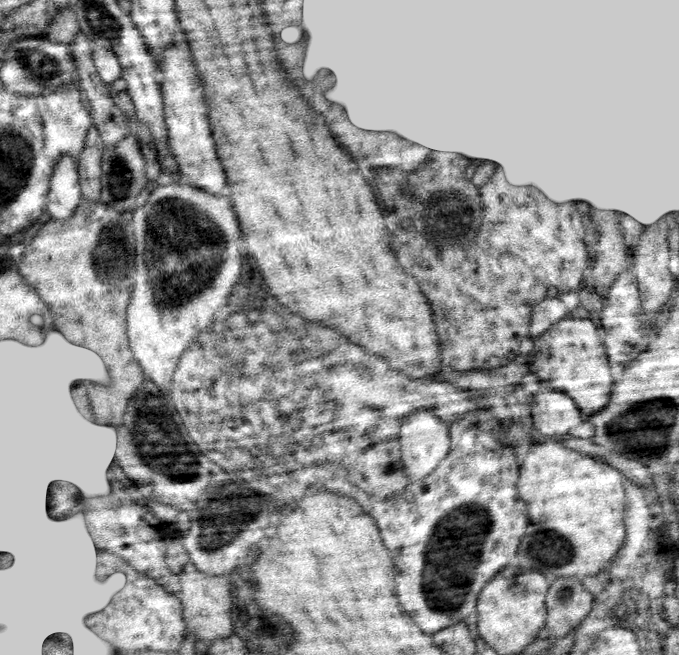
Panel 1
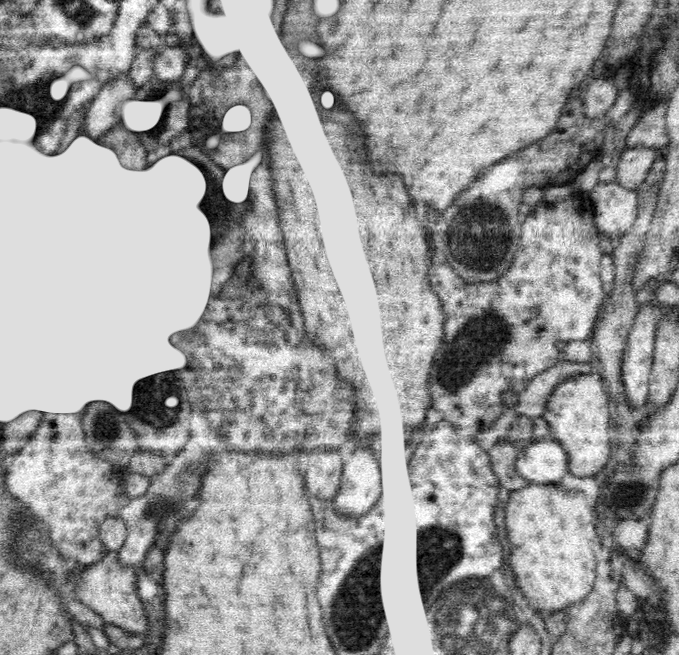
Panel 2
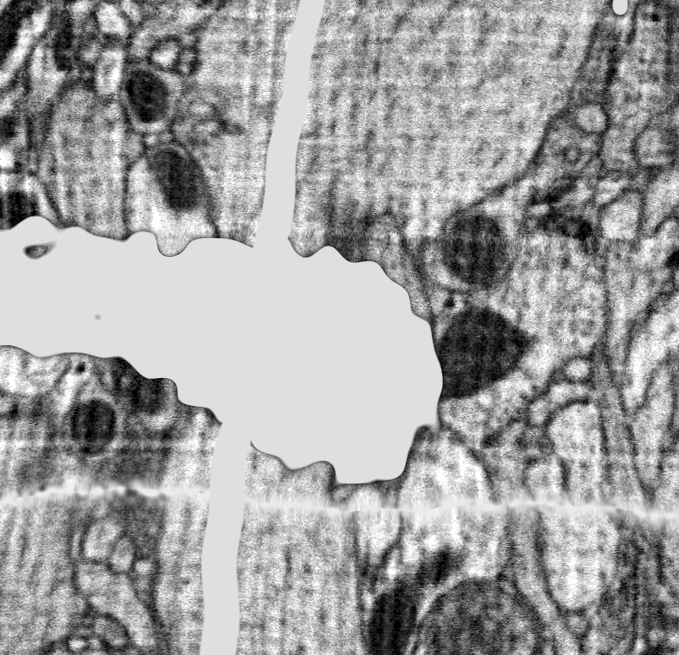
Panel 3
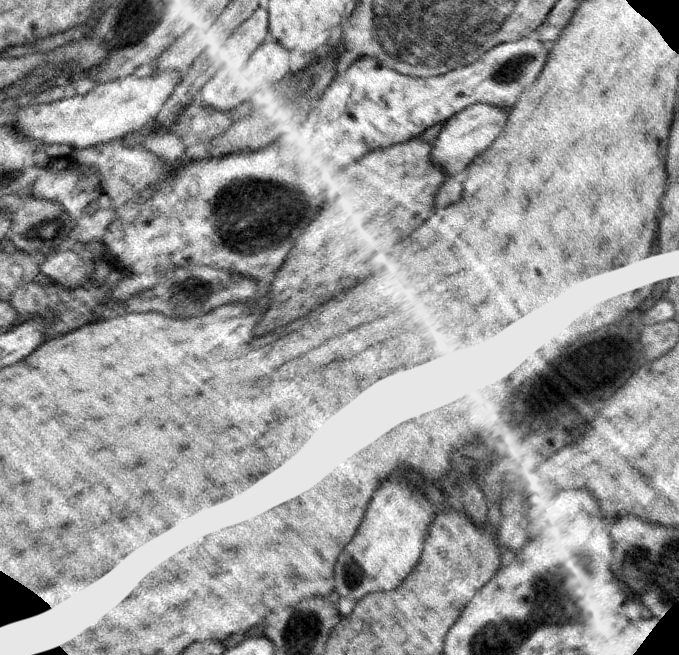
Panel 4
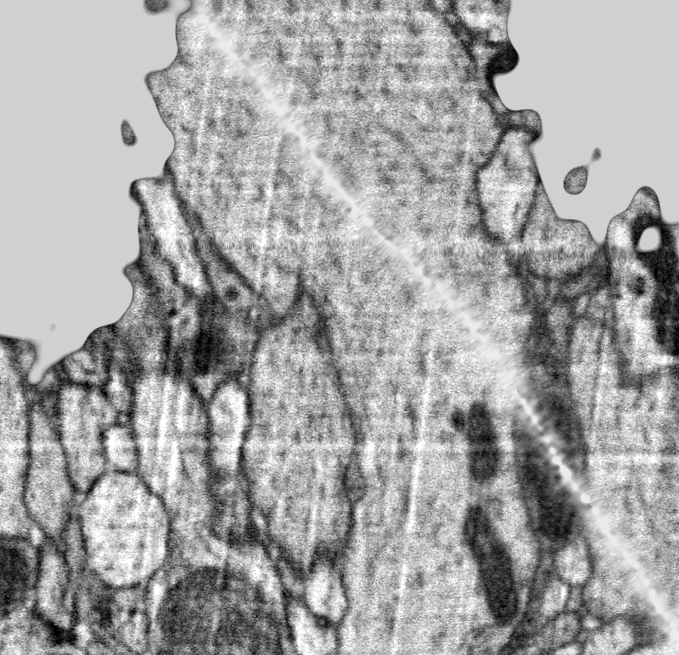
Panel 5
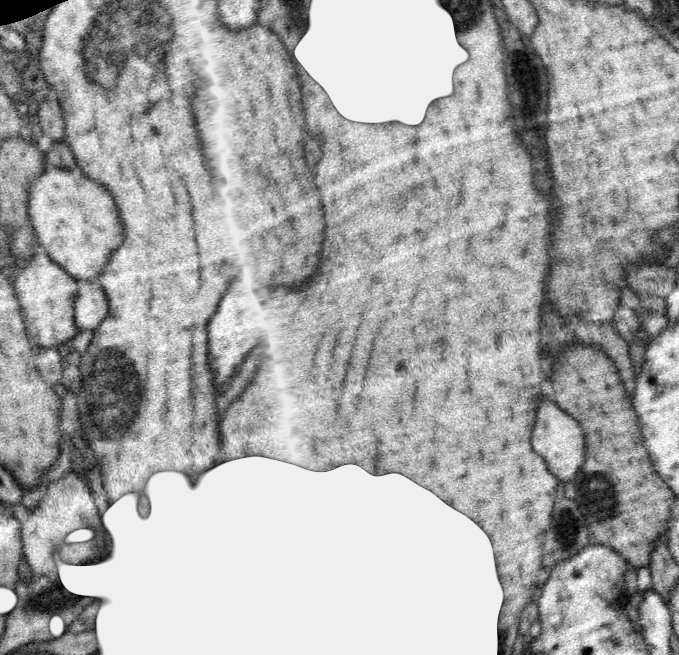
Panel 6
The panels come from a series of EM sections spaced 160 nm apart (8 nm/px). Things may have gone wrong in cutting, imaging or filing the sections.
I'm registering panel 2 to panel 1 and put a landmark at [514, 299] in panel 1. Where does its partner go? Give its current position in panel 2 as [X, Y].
[519, 330]

